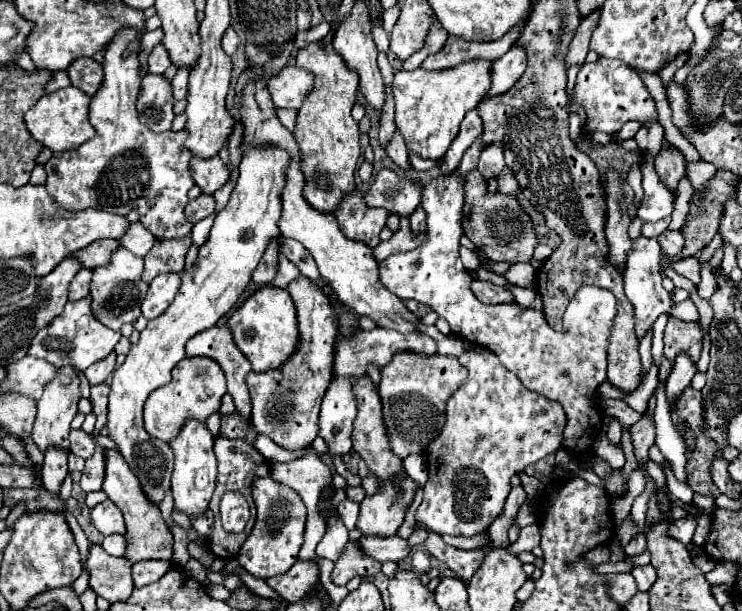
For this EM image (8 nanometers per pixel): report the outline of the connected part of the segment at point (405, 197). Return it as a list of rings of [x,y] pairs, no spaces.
[[[391,168],[379,170],[375,182],[365,194],[365,202],[369,206],[381,206],[391,214],[409,216],[421,202],[417,182],[409,178],[399,178],[399,174]]]

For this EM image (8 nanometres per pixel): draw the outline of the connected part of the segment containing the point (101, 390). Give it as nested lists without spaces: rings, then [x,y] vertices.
[[[95,384],[91,386],[91,402],[93,402],[93,412],[97,416],[97,424],[95,424],[95,432],[101,430],[101,426],[107,422],[107,396],[109,396],[109,384]]]

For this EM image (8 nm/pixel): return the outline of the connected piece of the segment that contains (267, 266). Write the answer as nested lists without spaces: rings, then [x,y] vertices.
[[[277,240],[269,242],[269,248],[265,250],[259,266],[253,272],[253,282],[259,286],[269,286],[277,274],[277,260],[279,260],[279,244]]]

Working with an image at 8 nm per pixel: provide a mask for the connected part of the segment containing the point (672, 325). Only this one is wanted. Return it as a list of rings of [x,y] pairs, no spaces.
[[[671,318],[665,328],[665,358],[669,362],[675,362],[679,354],[687,354],[693,362],[699,360],[701,356],[701,340],[703,332],[697,322],[683,322]]]

